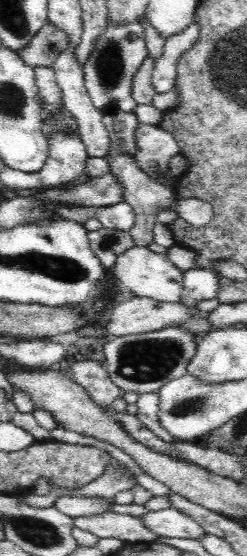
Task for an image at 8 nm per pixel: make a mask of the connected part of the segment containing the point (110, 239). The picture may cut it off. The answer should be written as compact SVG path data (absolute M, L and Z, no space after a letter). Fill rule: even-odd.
M104 226L100 230L88 231L87 237L92 252L105 269L112 268L120 254L137 245L128 231Z

